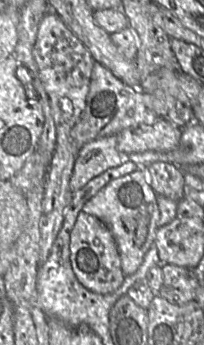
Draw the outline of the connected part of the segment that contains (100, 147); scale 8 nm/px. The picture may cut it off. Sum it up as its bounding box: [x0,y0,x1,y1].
[70,135,129,192]

